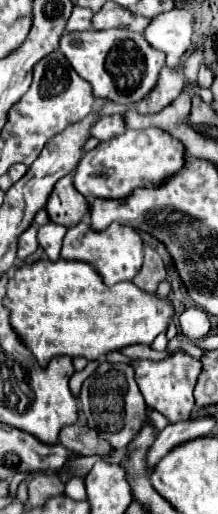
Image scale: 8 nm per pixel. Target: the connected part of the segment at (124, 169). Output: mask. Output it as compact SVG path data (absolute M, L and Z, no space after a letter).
M146 128L142 134L148 138L148 142L146 146L138 146L138 134L140 132L136 130L128 130L122 136L100 142L94 150L86 152L74 174L76 190L94 198L128 198L136 188L158 188L182 170L186 148L178 138L166 134L160 128Z

